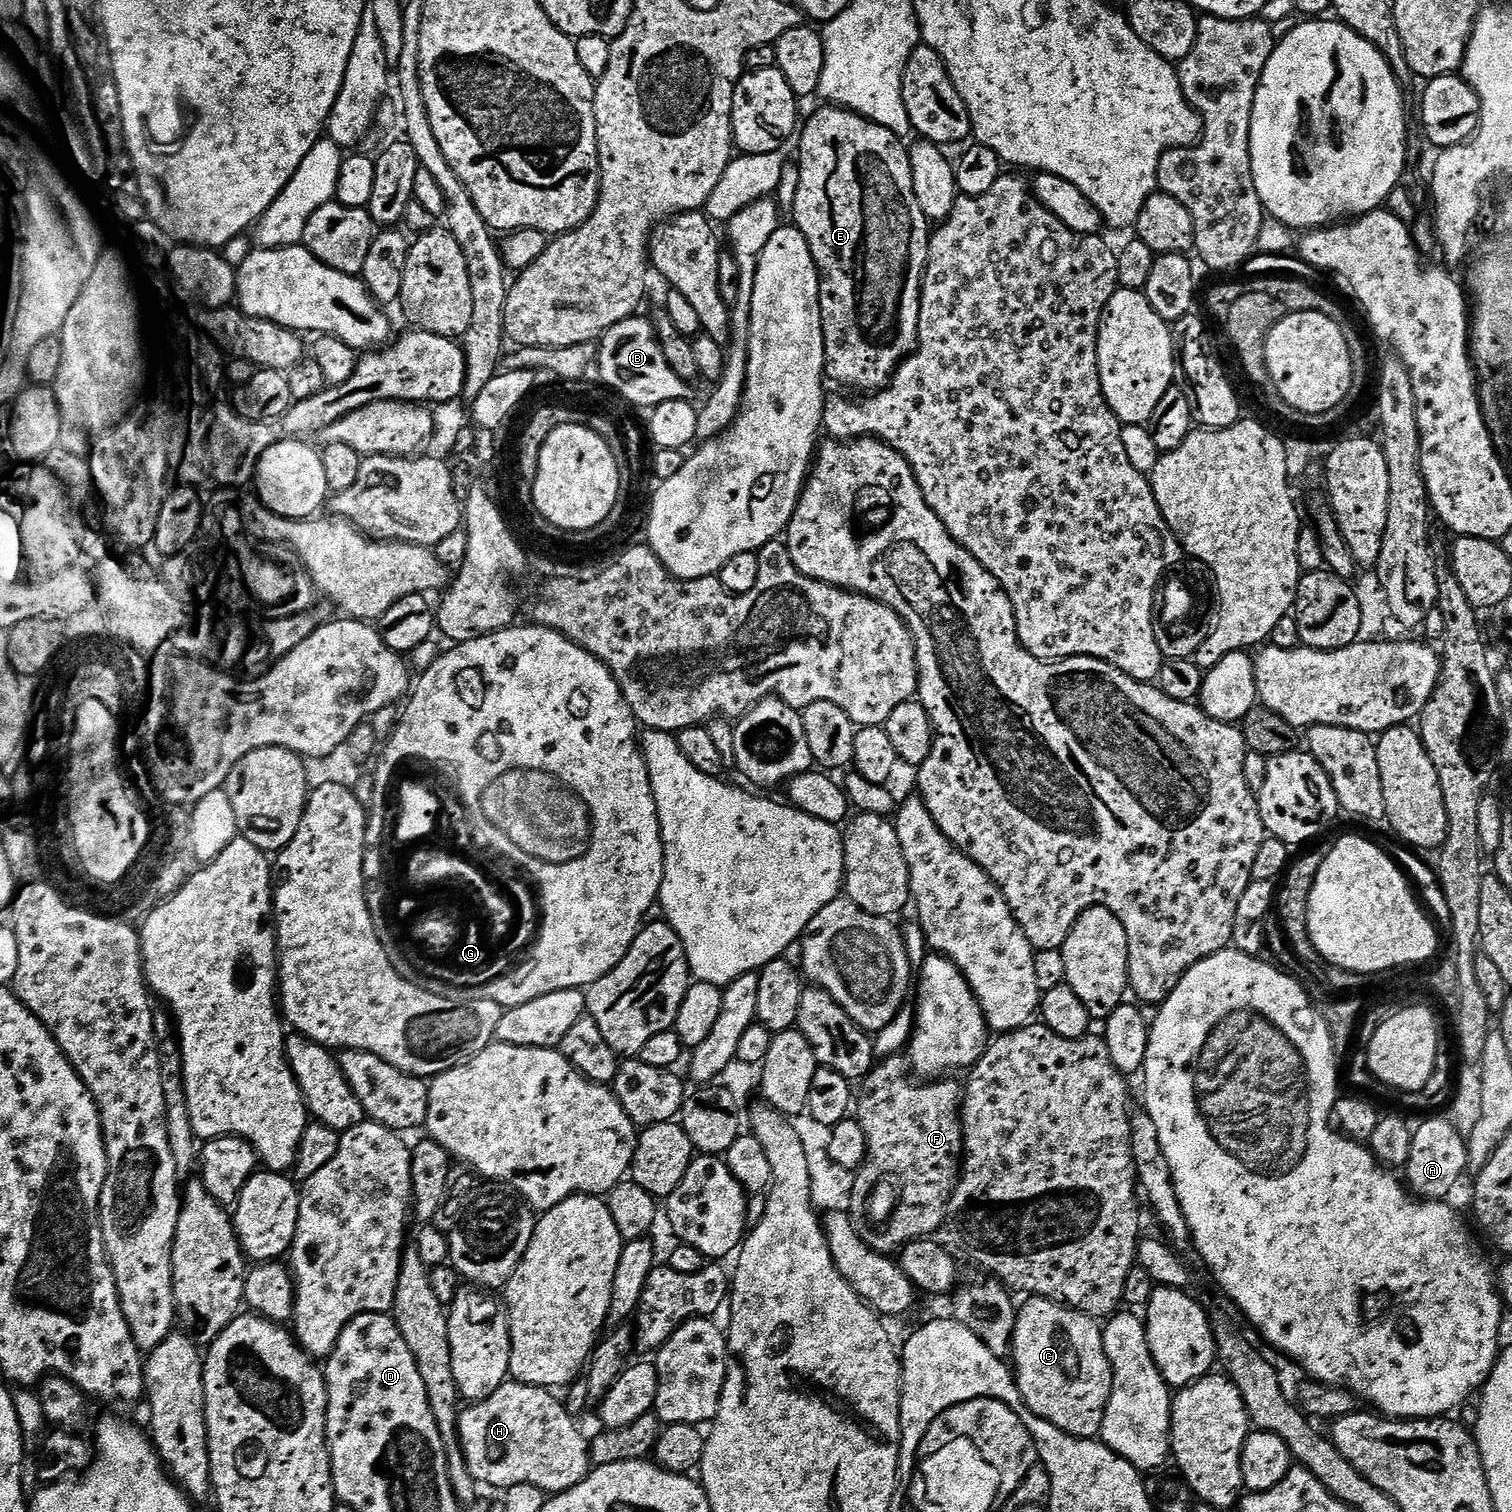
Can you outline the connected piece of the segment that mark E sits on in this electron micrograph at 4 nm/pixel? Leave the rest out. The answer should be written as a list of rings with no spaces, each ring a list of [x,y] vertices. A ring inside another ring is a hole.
[[[826,106],[820,109],[809,121],[805,121],[800,132],[800,176],[798,178],[798,188],[794,196],[794,220],[795,227],[800,229],[804,237],[807,238],[811,246],[812,256],[820,269],[822,277],[822,300],[826,305],[826,315],[824,318],[824,334],[826,344],[826,372],[840,384],[845,384],[848,388],[857,388],[860,394],[875,394],[881,389],[887,389],[890,381],[897,372],[897,368],[917,350],[917,343],[920,339],[920,308],[912,308],[912,320],[904,320],[908,316],[908,304],[888,304],[888,300],[904,300],[904,296],[880,296],[880,287],[872,288],[876,296],[868,296],[868,254],[872,250],[868,247],[868,240],[872,240],[872,220],[876,220],[876,204],[872,204],[872,196],[876,196],[876,180],[868,184],[868,176],[880,168],[880,160],[884,160],[884,152],[892,152],[892,148],[901,148],[905,141],[895,132],[891,132],[886,126],[876,124],[868,117],[860,115],[858,112],[851,111],[843,106]]]

